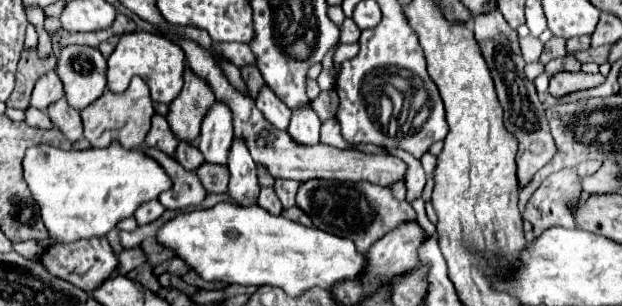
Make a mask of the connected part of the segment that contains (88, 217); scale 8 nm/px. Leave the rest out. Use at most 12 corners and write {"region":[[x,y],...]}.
{"region":[[32,146],[54,242],[106,236],[172,186],[142,150]]}

